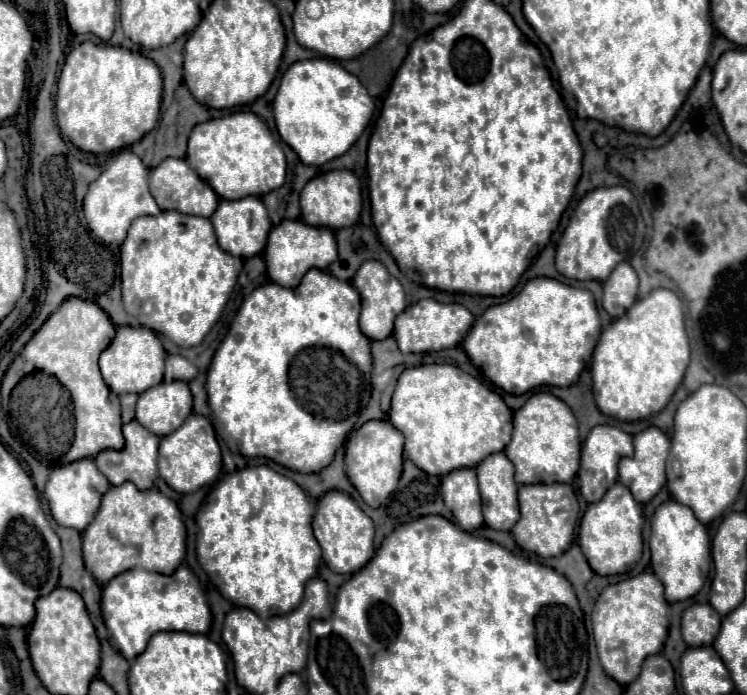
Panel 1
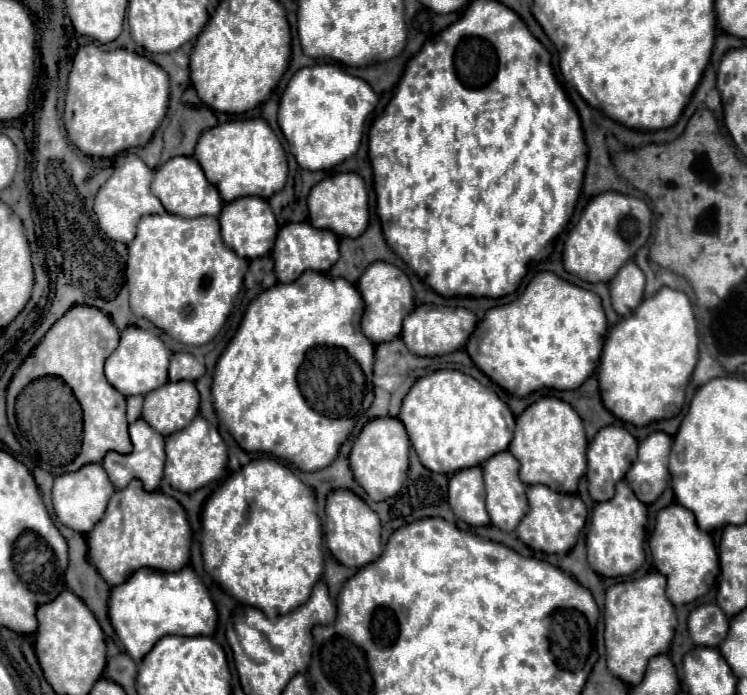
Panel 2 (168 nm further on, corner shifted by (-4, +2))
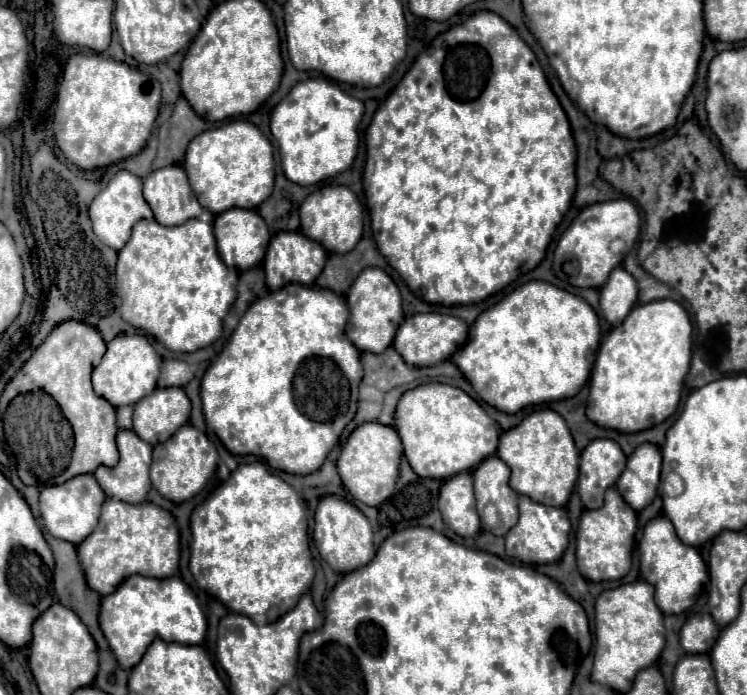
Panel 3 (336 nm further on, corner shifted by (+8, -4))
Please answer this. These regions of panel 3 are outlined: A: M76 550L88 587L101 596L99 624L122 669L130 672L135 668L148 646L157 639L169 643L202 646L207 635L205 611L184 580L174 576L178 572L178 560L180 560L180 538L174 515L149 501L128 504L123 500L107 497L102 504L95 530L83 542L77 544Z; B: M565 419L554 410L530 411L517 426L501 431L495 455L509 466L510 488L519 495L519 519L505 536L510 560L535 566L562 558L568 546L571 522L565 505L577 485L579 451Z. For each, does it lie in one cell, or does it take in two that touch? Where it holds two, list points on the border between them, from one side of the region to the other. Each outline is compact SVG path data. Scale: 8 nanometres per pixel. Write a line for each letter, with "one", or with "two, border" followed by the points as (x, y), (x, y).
A: two, border (173, 576), (156, 578), (135, 573), (128, 576), (114, 591), (101, 597)
B: two, border (519, 495), (528, 495), (546, 505), (564, 507)

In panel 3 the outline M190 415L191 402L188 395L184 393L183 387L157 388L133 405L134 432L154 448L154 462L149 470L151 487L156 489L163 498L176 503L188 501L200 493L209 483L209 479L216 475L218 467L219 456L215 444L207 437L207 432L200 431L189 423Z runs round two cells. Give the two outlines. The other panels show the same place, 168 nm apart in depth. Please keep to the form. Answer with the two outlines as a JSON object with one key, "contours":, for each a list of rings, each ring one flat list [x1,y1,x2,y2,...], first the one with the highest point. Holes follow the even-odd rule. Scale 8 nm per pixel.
{"contours":[[[183,387,157,388,133,405,133,429,141,440,155,445,168,440,180,427,189,423,190,415,191,402]],[[190,423,184,424,171,438,153,445,153,448,154,462,149,470,151,487,171,502,188,501,200,493,209,483,209,479,216,475,219,456,215,444,207,437,207,432,198,430]]]}

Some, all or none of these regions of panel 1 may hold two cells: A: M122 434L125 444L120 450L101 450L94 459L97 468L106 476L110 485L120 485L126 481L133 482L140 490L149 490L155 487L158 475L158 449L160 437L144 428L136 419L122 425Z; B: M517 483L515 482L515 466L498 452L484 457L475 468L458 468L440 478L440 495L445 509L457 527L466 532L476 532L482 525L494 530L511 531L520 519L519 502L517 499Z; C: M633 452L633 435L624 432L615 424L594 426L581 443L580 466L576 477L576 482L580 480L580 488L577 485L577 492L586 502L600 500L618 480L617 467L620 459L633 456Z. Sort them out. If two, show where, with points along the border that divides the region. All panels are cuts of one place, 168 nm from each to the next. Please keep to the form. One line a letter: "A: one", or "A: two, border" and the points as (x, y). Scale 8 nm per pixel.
A: one
B: two, border (475, 468), (476, 486), (479, 491), (483, 524)
C: one

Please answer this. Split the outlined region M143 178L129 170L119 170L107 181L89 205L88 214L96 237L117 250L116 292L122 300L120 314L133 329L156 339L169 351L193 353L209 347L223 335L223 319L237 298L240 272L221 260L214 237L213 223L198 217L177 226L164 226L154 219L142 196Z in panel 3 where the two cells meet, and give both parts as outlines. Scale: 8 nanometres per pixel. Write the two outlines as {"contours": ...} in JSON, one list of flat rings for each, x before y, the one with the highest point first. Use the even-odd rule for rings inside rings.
{"contours":[[[119,170,107,181,95,199,89,205,88,214,92,231,96,237,113,250,120,251,131,236,132,227,140,220,152,220,152,209,142,196,143,178,135,176,129,170]],[[198,217,177,226,164,226,152,220,134,224,128,242,117,251,116,292,122,300,120,314,133,329,156,339,169,351,193,353,209,347,223,335,223,319,237,298,240,272,221,260,214,237,213,223]]]}

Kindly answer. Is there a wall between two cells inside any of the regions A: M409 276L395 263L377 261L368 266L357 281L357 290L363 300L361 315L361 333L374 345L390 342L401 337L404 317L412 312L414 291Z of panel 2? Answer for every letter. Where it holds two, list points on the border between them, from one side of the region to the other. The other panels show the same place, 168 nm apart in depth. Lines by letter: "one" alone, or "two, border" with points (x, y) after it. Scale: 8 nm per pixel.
A: one

